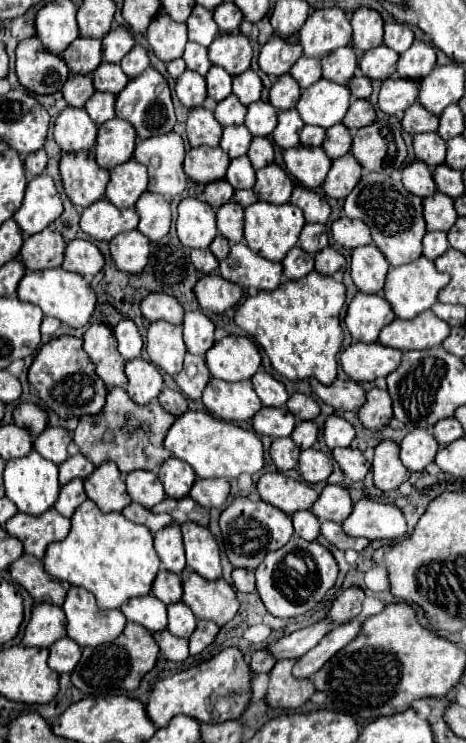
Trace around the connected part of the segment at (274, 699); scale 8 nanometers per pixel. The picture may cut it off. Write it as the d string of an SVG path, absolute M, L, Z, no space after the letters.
M296 658L278 660L270 670L270 688L266 692L266 700L272 706L280 708L298 708L316 692L314 682L310 678L294 678L292 668Z

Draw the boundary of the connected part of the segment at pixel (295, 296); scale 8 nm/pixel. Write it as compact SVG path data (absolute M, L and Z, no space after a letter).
M310 272L304 276L304 282L284 282L276 292L258 292L250 296L244 304L238 306L234 314L234 322L242 328L256 344L264 348L268 354L272 368L286 376L288 380L304 380L316 378L320 384L332 384L336 378L336 354L342 346L342 328L340 328L340 310L346 300L346 288L342 282L336 282L330 276L322 276L318 272Z

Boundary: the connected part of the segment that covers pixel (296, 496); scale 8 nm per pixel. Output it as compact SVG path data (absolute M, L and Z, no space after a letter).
M280 472L262 474L256 486L264 502L270 502L272 506L280 508L286 514L308 510L318 498L318 492L310 488L306 482L286 478Z

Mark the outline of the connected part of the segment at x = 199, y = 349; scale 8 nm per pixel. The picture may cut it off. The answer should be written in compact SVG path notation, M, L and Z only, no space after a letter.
M188 312L184 318L184 344L190 354L206 354L214 344L214 324L202 312Z

